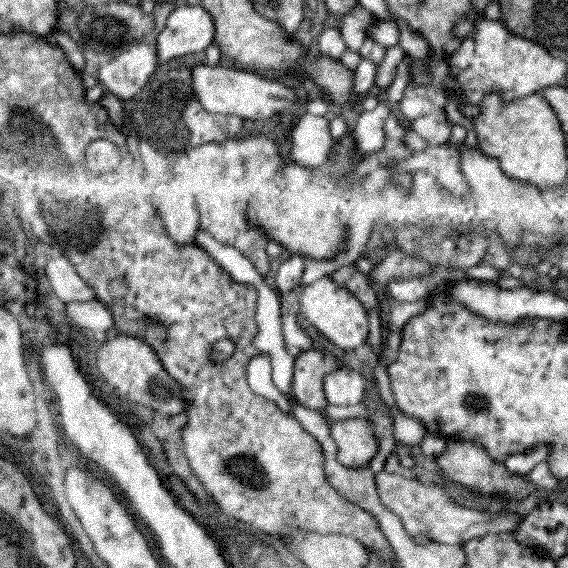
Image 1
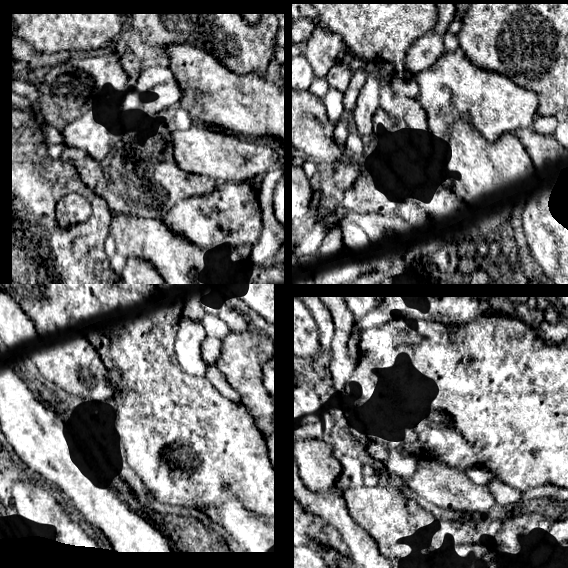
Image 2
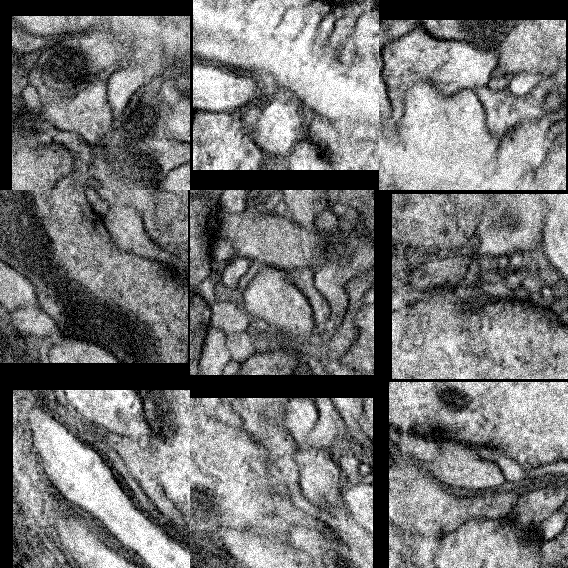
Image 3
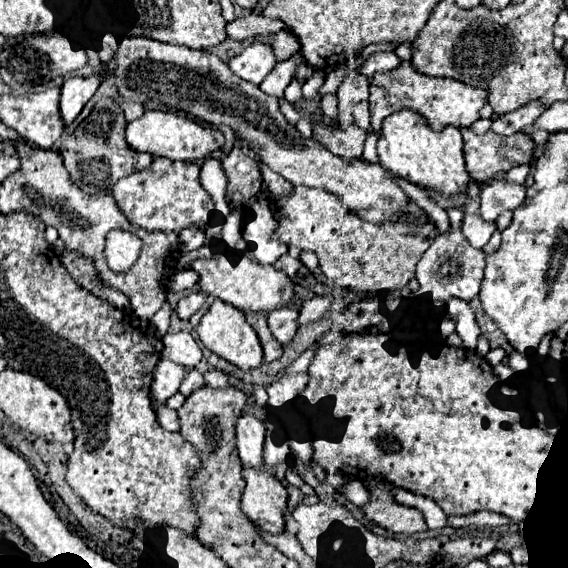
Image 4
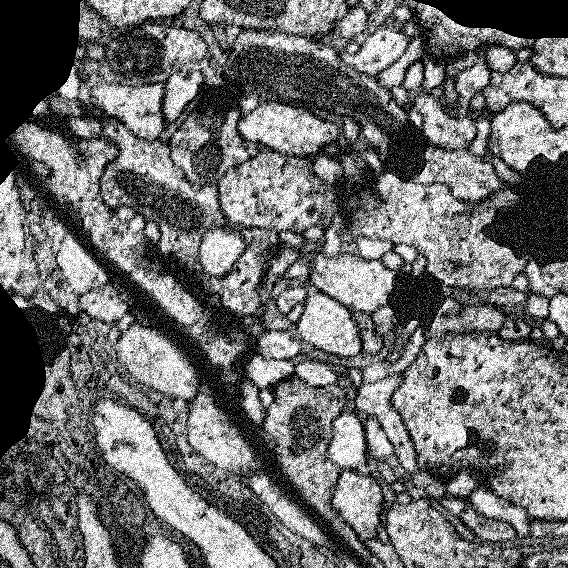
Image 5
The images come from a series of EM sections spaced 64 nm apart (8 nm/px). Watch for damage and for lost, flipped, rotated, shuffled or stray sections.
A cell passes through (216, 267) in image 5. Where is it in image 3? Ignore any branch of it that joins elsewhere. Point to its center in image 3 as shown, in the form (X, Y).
(169, 205)

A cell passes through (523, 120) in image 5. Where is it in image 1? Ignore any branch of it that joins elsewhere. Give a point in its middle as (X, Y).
(527, 137)

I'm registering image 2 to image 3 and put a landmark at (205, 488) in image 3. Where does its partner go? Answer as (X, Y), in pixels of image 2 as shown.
(183, 444)

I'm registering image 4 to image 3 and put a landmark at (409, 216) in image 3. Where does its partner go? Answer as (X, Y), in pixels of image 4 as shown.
(350, 255)

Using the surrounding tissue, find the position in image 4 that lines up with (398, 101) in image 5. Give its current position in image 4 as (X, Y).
(284, 106)

